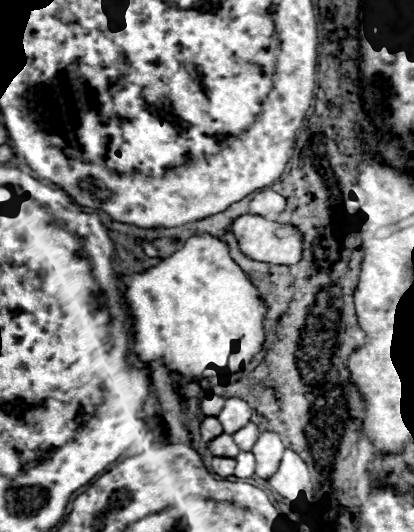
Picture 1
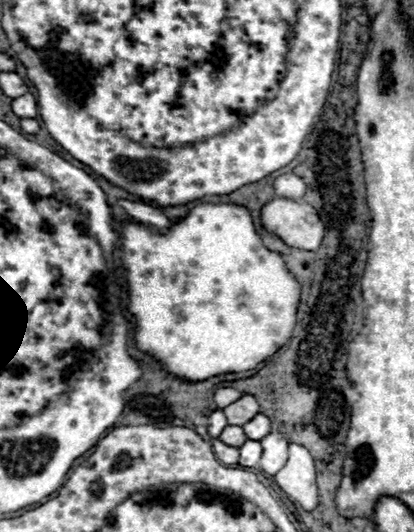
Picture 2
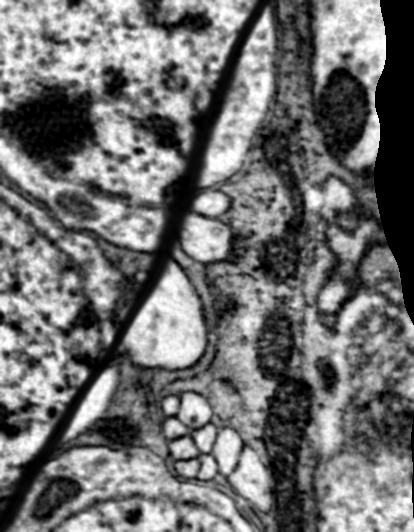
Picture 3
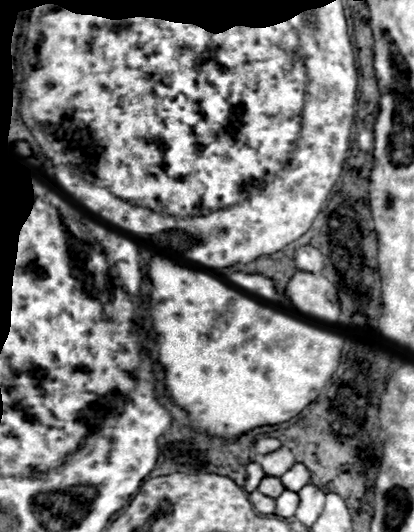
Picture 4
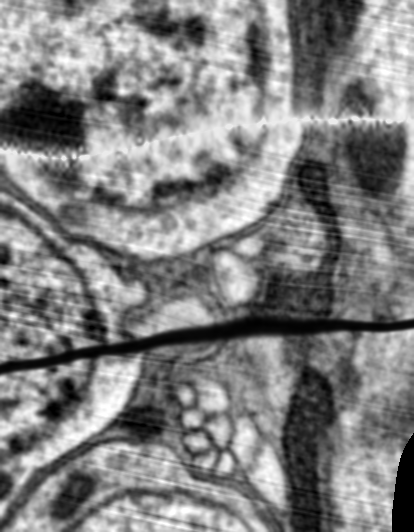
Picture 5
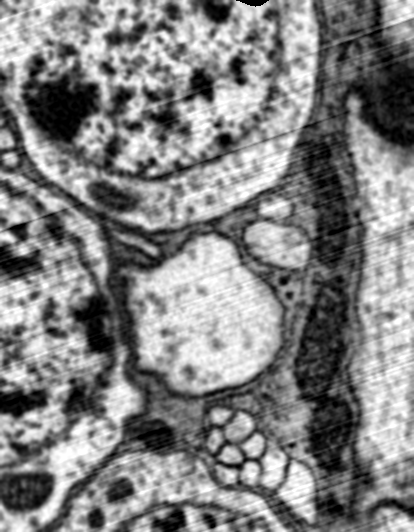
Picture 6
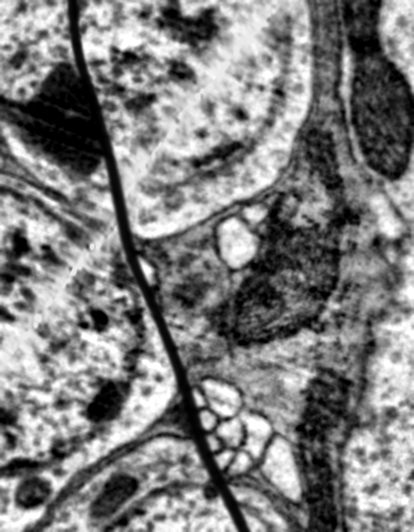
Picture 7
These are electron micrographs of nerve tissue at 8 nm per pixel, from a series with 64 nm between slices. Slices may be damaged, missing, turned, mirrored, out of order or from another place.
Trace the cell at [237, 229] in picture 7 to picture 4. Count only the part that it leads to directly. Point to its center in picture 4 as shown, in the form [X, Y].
[314, 298]

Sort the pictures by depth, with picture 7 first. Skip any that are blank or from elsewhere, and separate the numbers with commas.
7, 5, 3, 1, 6, 2, 4

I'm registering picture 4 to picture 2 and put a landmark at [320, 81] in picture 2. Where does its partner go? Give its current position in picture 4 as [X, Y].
[336, 149]

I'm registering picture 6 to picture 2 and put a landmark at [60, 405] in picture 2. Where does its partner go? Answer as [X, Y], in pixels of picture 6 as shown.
[59, 436]

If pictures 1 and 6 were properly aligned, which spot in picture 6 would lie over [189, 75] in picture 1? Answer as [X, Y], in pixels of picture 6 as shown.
[193, 81]

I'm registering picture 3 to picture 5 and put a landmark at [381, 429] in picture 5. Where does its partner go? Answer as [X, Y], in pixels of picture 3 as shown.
[362, 424]

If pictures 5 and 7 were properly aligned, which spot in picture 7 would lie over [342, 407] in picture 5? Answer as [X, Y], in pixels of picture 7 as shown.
[359, 403]

